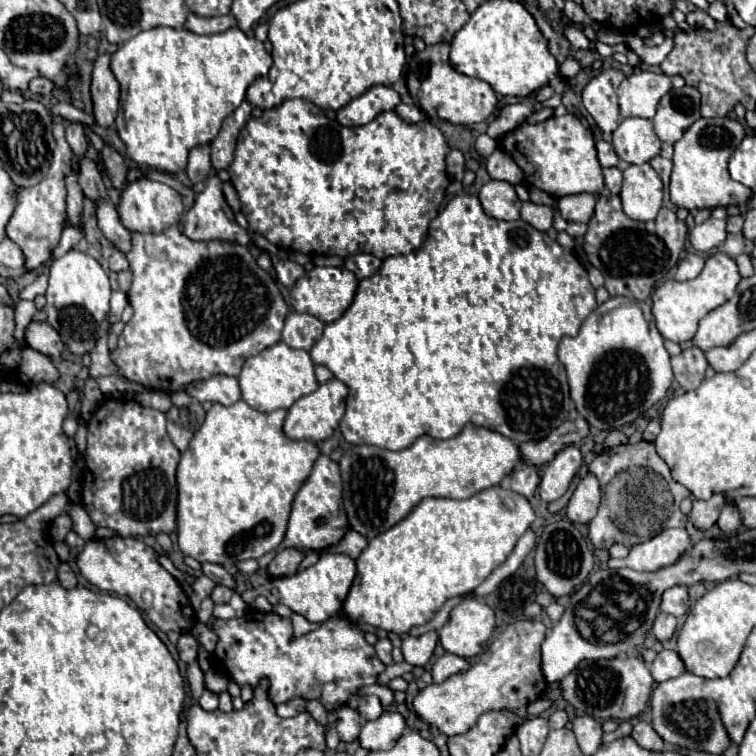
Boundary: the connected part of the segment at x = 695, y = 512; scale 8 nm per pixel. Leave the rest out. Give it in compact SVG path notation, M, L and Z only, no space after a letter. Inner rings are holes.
M713 494L709 500L695 500L689 520L697 530L709 530L717 522L717 516L723 506L725 498L721 494Z

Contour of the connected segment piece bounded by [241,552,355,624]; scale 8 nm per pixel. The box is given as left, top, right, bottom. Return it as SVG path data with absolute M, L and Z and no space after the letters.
M327 552L327 554L321 554L319 560L313 566L305 568L303 572L291 578L273 578L261 588L248 590L241 596L248 605L251 605L258 596L265 596L271 604L285 604L287 608L291 608L291 612L301 614L309 622L321 624L341 610L343 600L353 584L353 578L355 578L355 560L351 560L345 554Z

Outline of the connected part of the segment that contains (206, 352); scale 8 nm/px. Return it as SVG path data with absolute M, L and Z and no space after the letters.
M181 222L161 234L133 234L133 248L127 254L131 264L131 288L127 292L133 306L133 318L119 334L117 350L111 354L119 366L119 376L147 386L149 390L175 390L195 380L207 380L217 374L239 376L247 356L281 340L287 304L275 278L257 266L247 246L233 242L195 242L183 234Z

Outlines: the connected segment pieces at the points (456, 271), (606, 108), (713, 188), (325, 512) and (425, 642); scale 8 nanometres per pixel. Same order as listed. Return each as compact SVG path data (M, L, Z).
M463 194L449 200L445 210L431 220L425 242L417 252L385 258L381 268L373 276L359 282L351 306L343 312L339 320L325 324L325 332L311 348L309 356L315 364L327 366L333 372L333 376L349 388L347 410L341 418L341 432L349 444L371 444L387 450L403 450L423 434L443 440L453 438L461 432L461 428L467 422L499 432L515 444L521 444L527 440L543 440L553 428L559 428L567 420L571 410L571 398L565 368L557 358L557 344L563 336L575 336L579 332L581 322L595 308L595 288L591 286L585 268L579 264L579 260L573 256L569 248L559 246L557 240L549 238L545 232L535 230L531 224L523 220L505 222L487 216L477 196Z
M605 70L597 74L585 88L583 88L583 106L595 118L597 126L603 132L613 132L619 122L619 106L617 106L617 88L625 78L623 70Z
M723 116L723 118L699 118L679 142L675 142L673 154L673 172L671 172L671 202L677 208L701 210L701 208L717 208L717 206L745 206L753 192L735 182L729 176L727 162L729 156L737 150L737 144L745 138L745 128L739 120Z
M319 456L313 464L311 474L299 488L293 500L289 524L287 524L287 534L285 540L281 542L279 550L283 548L305 548L305 550L323 550L333 544L337 544L349 530L347 516L343 510L341 502L341 474L339 474L339 464L333 462L329 456Z
M427 632L427 634L421 634L421 636L405 636L403 638L403 644L401 644L401 650L403 650L403 656L409 664L413 666L425 666L427 660L431 658L433 650L435 650L435 644L437 644L437 632Z

